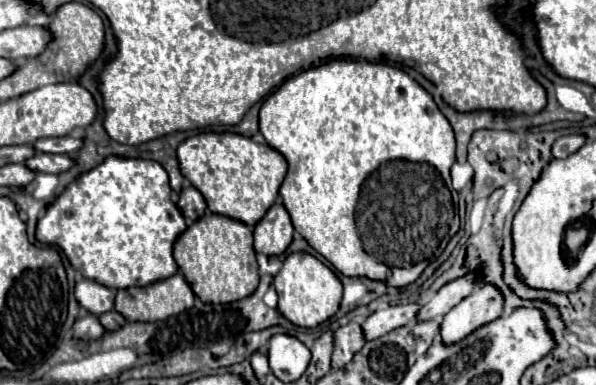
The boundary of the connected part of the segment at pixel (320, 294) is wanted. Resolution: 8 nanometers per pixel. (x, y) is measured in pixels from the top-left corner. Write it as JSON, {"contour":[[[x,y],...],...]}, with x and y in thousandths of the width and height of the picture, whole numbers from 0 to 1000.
{"contour":[[[493,655],[477,675],[470,706],[460,717],[460,748],[466,764],[463,805],[480,831],[507,852],[527,852],[547,836],[554,821],[567,810],[567,795],[574,779],[574,738],[564,722],[564,712],[534,670],[510,655]]]}

